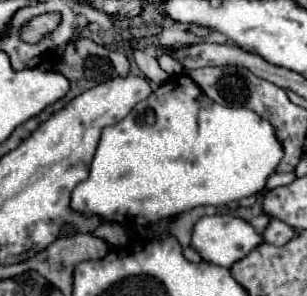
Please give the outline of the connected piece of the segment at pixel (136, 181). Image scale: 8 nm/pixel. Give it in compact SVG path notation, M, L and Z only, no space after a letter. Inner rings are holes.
M182 74L182 78L174 76L158 86L146 100L136 104L122 122L102 132L90 176L72 192L72 208L84 216L98 214L116 224L150 226L198 206L228 206L260 194L282 156L282 142L268 120L262 120L248 108L228 108L208 100L208 96Z

